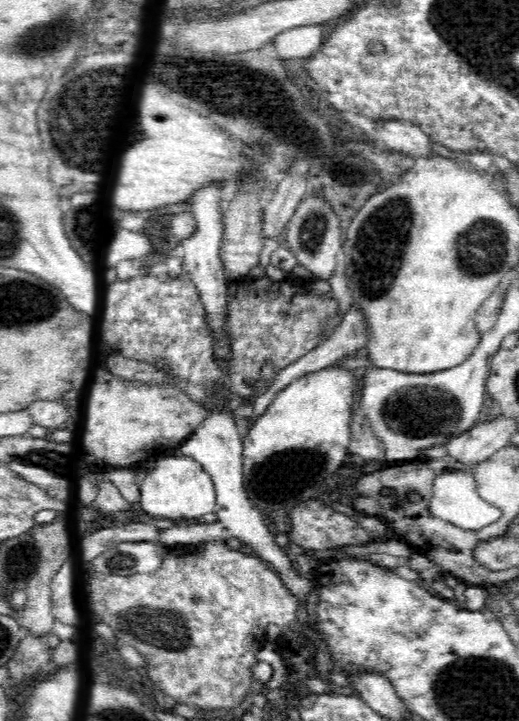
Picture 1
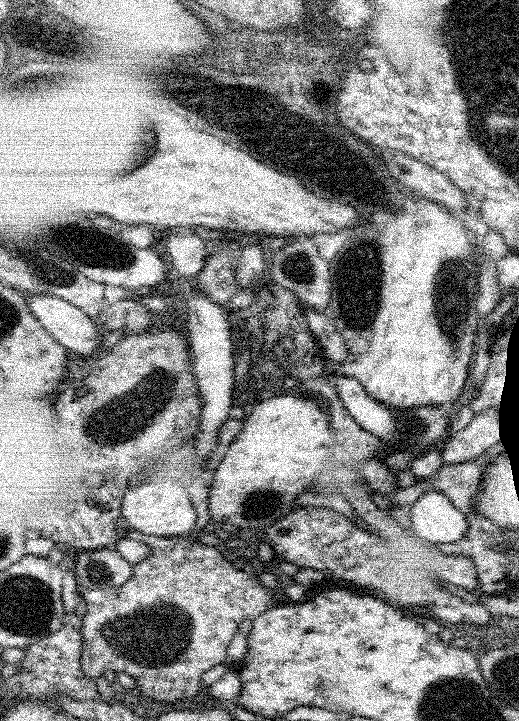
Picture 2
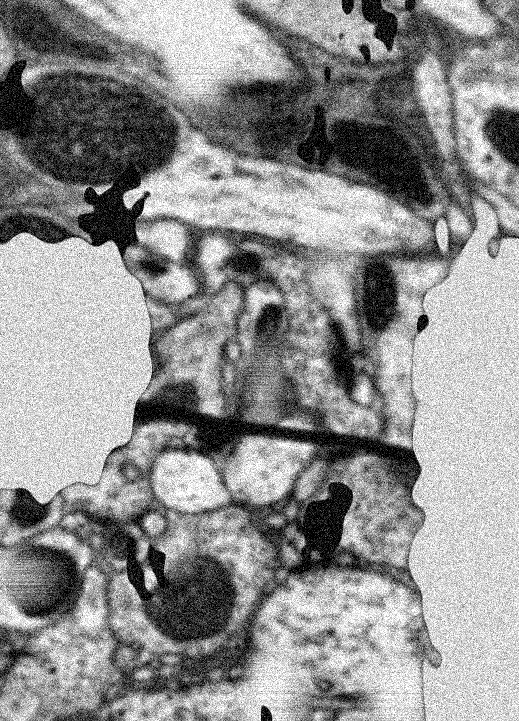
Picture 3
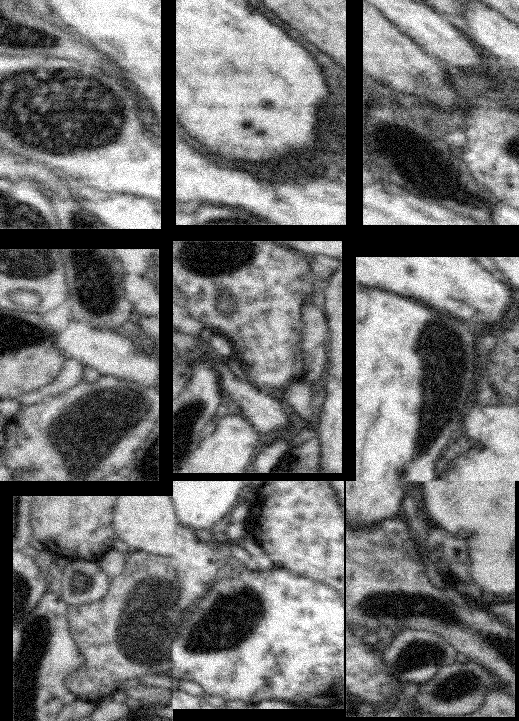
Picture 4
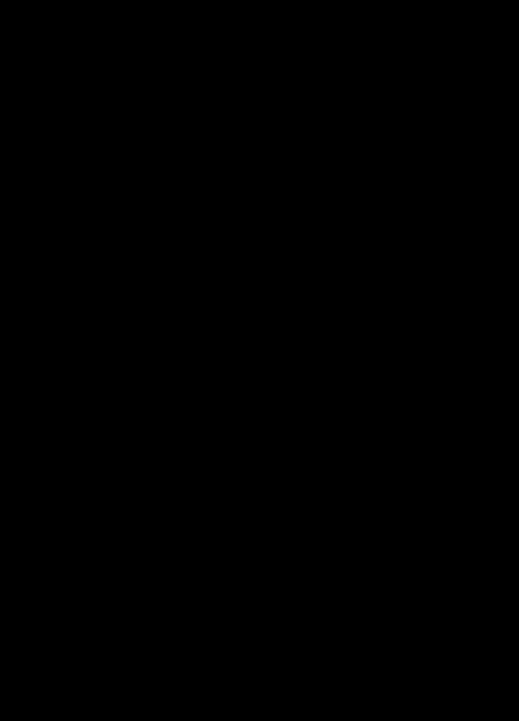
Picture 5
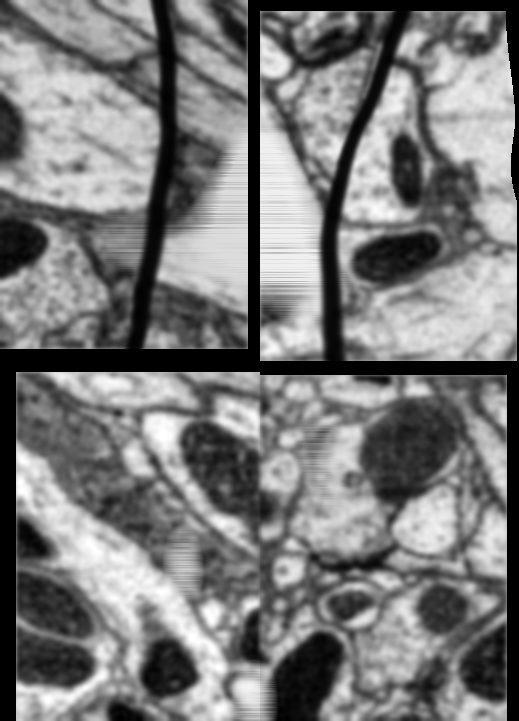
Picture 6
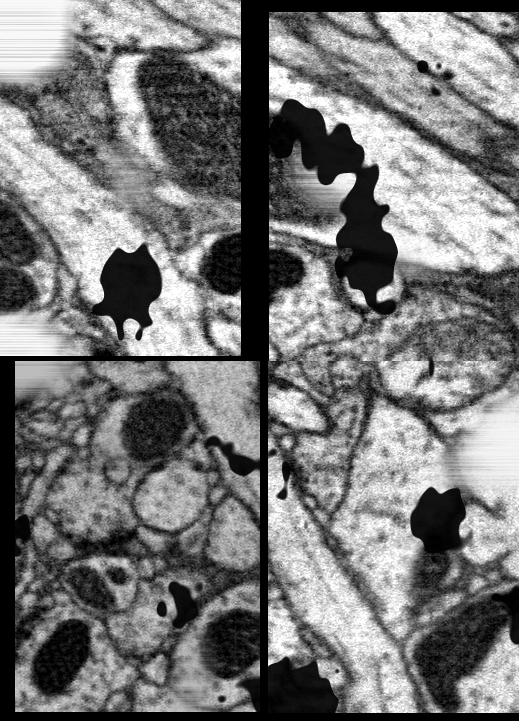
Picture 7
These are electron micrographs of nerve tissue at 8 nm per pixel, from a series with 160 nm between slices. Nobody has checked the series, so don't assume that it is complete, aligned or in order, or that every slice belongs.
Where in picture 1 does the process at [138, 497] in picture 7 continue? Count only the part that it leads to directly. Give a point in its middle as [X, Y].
[179, 488]

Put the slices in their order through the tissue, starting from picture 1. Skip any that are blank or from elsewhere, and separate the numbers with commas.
1, 2, 3, 4, 6, 7

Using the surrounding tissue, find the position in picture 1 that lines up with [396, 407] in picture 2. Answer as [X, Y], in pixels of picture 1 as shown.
[408, 391]

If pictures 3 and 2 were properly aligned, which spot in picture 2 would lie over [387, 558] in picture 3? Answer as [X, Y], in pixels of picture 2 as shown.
[355, 587]

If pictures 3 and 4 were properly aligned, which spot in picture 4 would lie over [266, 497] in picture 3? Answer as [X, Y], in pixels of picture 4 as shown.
[219, 506]

